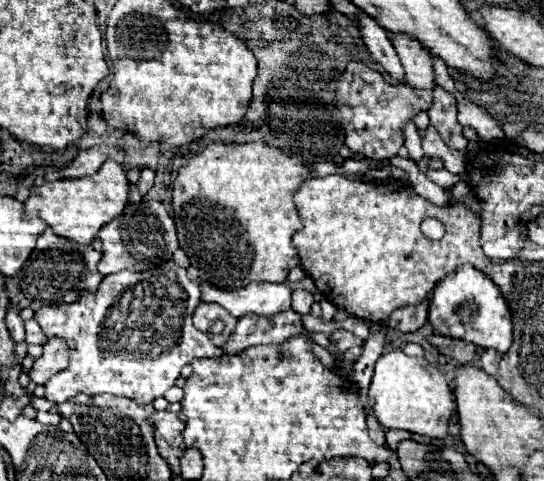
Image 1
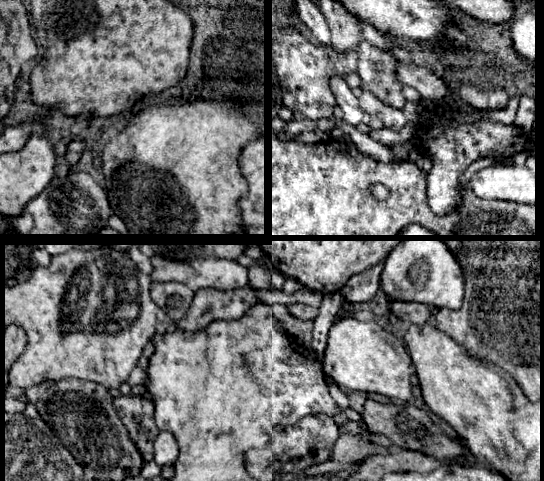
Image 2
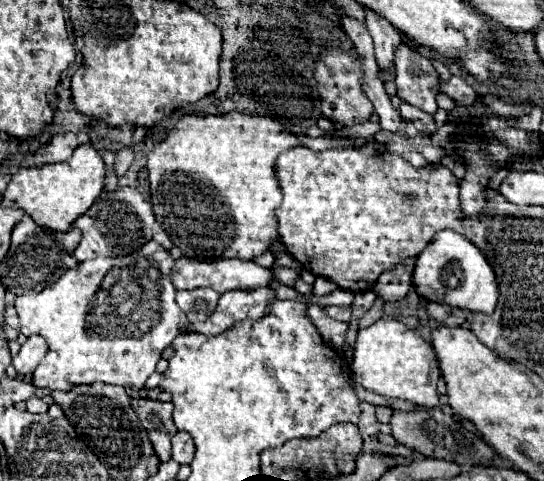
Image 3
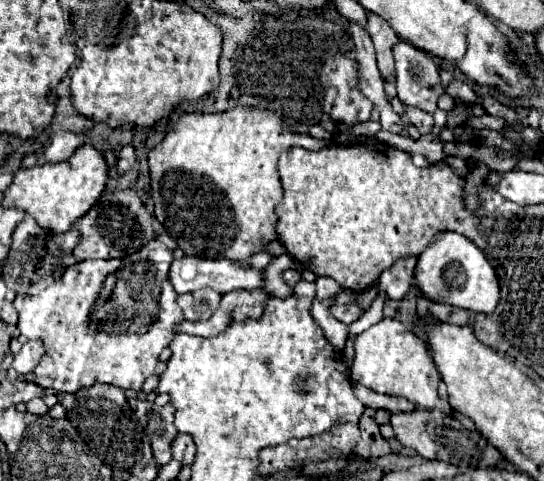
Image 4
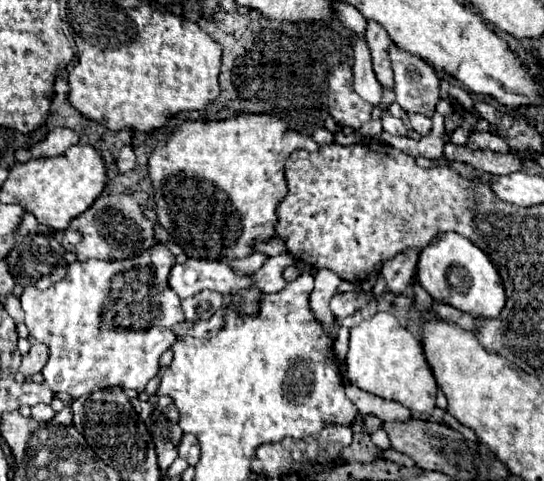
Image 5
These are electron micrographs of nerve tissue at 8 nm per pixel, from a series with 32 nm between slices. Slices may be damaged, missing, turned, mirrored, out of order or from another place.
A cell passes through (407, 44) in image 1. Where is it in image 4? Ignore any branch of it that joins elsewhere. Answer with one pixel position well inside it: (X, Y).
(384, 37)

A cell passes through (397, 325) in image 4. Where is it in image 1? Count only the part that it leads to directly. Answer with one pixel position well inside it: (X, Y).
(411, 394)

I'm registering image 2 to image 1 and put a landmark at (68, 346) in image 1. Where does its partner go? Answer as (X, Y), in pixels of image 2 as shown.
(29, 327)

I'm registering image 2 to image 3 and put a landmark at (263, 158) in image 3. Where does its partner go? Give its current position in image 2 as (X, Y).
(229, 147)

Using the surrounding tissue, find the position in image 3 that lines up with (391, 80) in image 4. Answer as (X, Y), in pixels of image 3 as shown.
(391, 80)

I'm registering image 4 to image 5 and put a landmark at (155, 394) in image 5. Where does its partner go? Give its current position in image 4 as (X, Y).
(151, 394)

